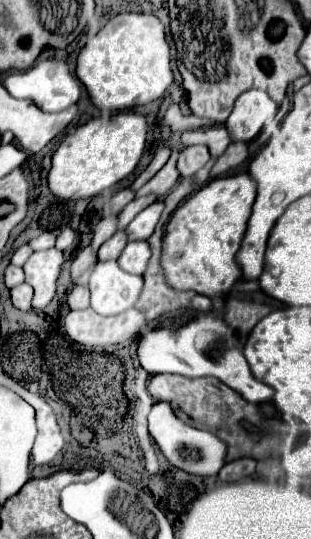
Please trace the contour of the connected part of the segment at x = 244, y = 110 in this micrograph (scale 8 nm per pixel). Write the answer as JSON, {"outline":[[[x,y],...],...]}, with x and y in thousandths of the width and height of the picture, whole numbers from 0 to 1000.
{"outline":[[[797,165],[791,173],[778,173],[720,228],[746,265],[810,262],[842,243],[855,221],[887,210],[887,202],[894,195],[842,165]]]}

